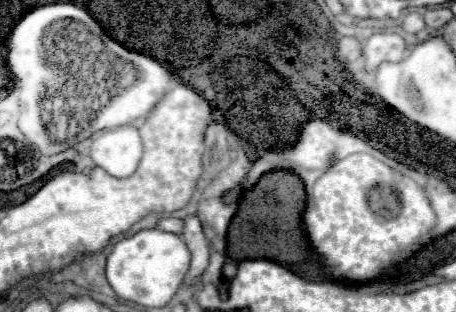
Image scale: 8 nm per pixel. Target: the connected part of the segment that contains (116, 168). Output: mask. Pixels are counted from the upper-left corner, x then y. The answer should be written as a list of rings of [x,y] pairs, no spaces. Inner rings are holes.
[[[119,126],[95,136],[89,156],[95,166],[111,176],[125,178],[137,170],[143,156],[143,144],[135,126]]]

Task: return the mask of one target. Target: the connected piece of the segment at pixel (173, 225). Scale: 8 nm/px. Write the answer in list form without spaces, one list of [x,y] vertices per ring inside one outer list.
[[[161,218],[159,222],[157,222],[157,228],[159,230],[165,230],[165,232],[173,232],[173,234],[177,234],[177,232],[181,232],[181,228],[183,228],[183,220],[177,220],[177,218]]]

